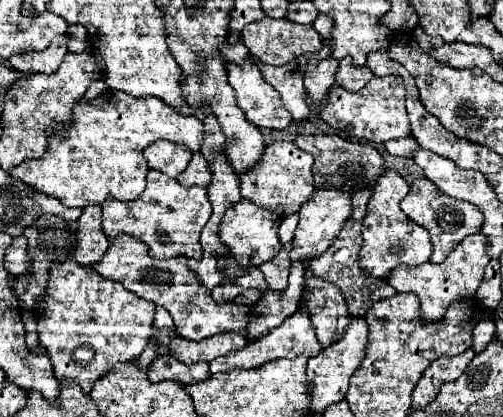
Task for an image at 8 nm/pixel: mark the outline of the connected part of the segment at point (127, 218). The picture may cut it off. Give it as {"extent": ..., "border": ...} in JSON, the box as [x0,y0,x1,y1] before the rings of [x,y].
{"extent":[102,169,212,260],"border":[[[149,169],[146,190],[134,202],[106,200],[102,204],[102,230],[108,238],[116,238],[120,234],[130,234],[142,240],[148,246],[148,254],[152,258],[176,258],[186,256],[200,260],[200,232],[206,226],[212,214],[212,206],[206,198],[206,188],[202,186],[180,186],[176,178],[162,174],[160,170]]]}

